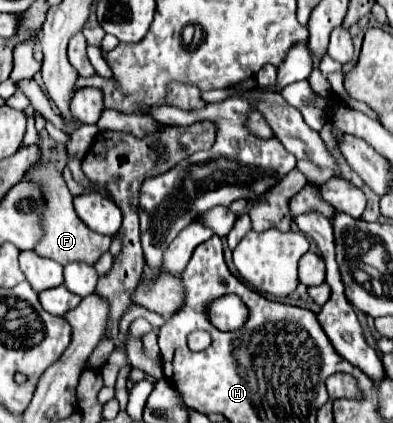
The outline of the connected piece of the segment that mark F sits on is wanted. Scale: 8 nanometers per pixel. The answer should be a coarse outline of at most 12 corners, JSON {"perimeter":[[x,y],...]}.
{"perimeter":[[43,164],[43,236],[35,252],[95,264],[111,238],[73,210],[61,172]]}

